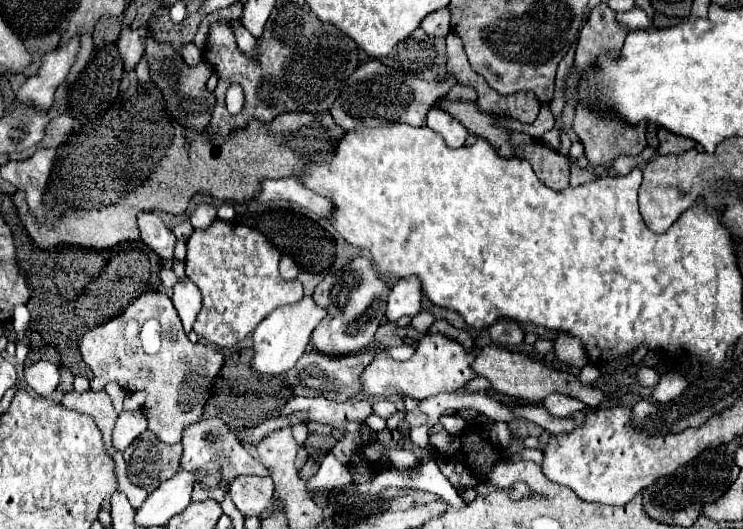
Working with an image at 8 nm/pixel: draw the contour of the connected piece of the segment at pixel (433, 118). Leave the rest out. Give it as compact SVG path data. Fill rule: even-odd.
M436 106L427 114L427 126L435 130L449 148L461 148L469 136L469 130L459 120Z

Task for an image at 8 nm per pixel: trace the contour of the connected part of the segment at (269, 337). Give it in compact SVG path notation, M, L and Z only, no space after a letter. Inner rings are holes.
M303 298L297 304L281 306L273 310L253 332L253 360L251 368L261 376L281 376L295 366L295 362L303 356L311 332L325 318L325 308L319 308L313 298Z

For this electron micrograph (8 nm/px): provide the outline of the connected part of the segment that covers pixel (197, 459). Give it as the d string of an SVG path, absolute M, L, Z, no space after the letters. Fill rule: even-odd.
M221 418L199 420L197 424L191 424L183 432L181 444L183 444L181 468L183 470L199 470L199 472L209 474L209 476L199 476L197 478L197 484L193 488L193 500L213 498L221 504L225 494L229 492L231 478L249 476L249 474L259 474L259 476L267 474L267 468L261 462L257 462L253 456L249 456L249 452L243 448L239 438L235 438L235 434L231 434L231 426L225 424ZM211 460L221 460L221 462L211 462ZM215 474L219 474L219 478L215 478ZM215 480L217 480L217 484L215 484Z

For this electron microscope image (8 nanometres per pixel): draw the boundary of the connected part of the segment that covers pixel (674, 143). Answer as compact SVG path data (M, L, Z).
M659 130L657 138L659 138L659 148L657 148L657 152L663 154L663 156L665 156L665 154L675 154L675 156L679 156L679 154L683 154L683 152L695 148L695 140L683 138L683 136L677 136L677 134L671 134L671 132L667 132L667 130Z

